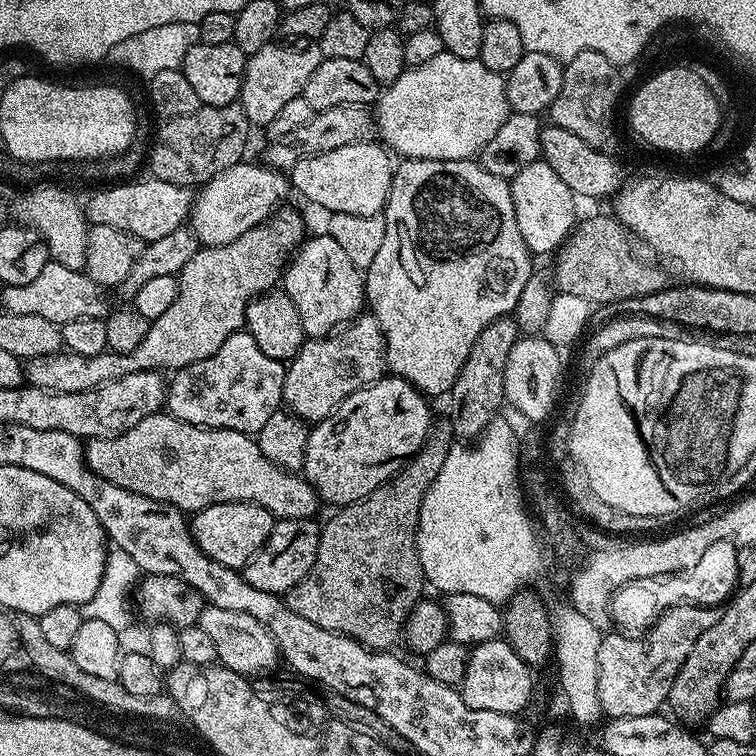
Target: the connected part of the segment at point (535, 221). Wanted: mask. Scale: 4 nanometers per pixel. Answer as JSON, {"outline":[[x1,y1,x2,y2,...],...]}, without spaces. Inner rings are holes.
{"outline":[[544,159,530,162,523,170,518,170,511,180,512,197,514,198,514,218,518,218,518,234,522,234,522,242,526,242,529,252,555,253,569,239,570,233,577,223,577,197,572,195,570,186,550,170]]}

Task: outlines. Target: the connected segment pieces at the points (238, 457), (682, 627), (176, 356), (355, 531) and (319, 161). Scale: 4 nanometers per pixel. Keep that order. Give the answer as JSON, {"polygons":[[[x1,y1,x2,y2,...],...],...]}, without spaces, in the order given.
{"polygons":[[[164,410,155,412,150,418,142,418,138,426,130,426,130,430,117,436,88,440,84,458,90,471,106,482,114,482,116,486,122,486,134,494,142,494,146,498,154,498,158,502,179,508,185,514,195,514,206,506,215,504,251,500,253,504,270,510,274,518,307,520,317,515,316,507,321,507,322,504,309,480,270,462,270,458,262,454,249,433,229,428,203,428,197,424,182,422]],[[676,604,673,608,667,608,642,636,601,635,598,698,604,716,617,720,618,718,634,718,659,713,663,709,660,707,665,707,670,690,674,686,674,678,678,678,678,670,682,670,682,662,686,662,686,654,690,654,690,650,694,650,694,642,698,642,698,638,702,638,702,634,710,630,714,622,718,622,720,613,719,607]],[[287,207,273,212,264,223,246,230,246,234,234,238,234,242,213,248,201,247,194,258,182,266,178,277,178,298,174,298,170,310,166,310,162,318,149,323,146,338,142,338,141,345,130,350,130,354,107,351,83,356,61,350,34,356,26,364,27,383,34,388,45,388,47,392,74,394,97,388,126,374,164,368,179,370,194,362,202,362,202,358,210,358,230,334,245,327,248,304,281,283,290,257,304,243,304,220,294,209]],[[437,419,428,440,396,475,378,486,366,500,335,509,320,529,318,558,314,566,286,593,294,614,310,618,322,630,341,632,373,650,392,650,402,640,412,607,425,595,426,581,416,549,416,527,422,498,454,443,451,419]],[[372,143,338,146,338,150,330,150,326,154,302,158,302,162,290,170,291,187,295,191,297,188,310,203,325,208,328,214,381,215,390,194,394,160,387,147]]]}

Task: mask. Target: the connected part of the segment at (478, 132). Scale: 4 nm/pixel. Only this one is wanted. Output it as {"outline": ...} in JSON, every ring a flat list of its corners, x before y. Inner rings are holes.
{"outline":[[442,51,438,58,430,58,430,62,405,67,402,75,381,91,374,105,375,131,378,136,380,132,379,139,397,157,405,160,470,160,479,157,486,142,498,134,502,122,506,122,510,114,504,82,501,73,490,70,479,59,458,58]]}

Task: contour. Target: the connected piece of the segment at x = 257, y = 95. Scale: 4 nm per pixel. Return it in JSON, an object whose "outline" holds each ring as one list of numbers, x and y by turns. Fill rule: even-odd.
{"outline":[[273,42,262,46,262,50,258,50,254,55,248,57,248,65,242,78,239,104,242,106,242,110,246,112,249,125,266,126,270,122,274,122,274,117,284,109,286,102,304,95,304,87,306,82,310,82,310,74,314,74,314,70,318,70,320,63,325,60,319,43,308,42,303,46,292,47,296,48,283,48,280,42]]}

